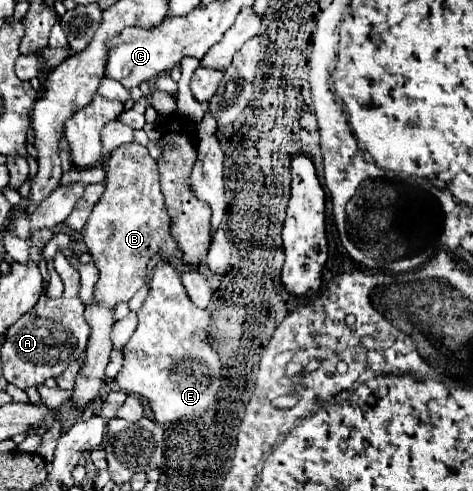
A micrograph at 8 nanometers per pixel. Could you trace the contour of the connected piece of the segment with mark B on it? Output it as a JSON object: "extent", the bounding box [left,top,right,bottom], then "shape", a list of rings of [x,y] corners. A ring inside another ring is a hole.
{"extent":[71,142,179,410],"shape":[[[137,142],[121,146],[109,156],[105,168],[107,190],[101,196],[99,204],[93,208],[83,228],[83,240],[89,248],[89,254],[93,256],[93,262],[99,268],[99,282],[95,292],[97,304],[85,308],[85,320],[91,326],[91,336],[85,350],[85,360],[73,386],[71,404],[75,410],[81,410],[85,404],[89,404],[105,382],[105,366],[113,348],[109,340],[111,326],[115,322],[113,306],[117,302],[129,302],[133,294],[147,284],[147,264],[153,254],[163,252],[171,256],[179,250],[177,242],[169,234],[171,220],[165,212],[165,202],[161,196],[157,162],[149,156],[147,148]]]}

